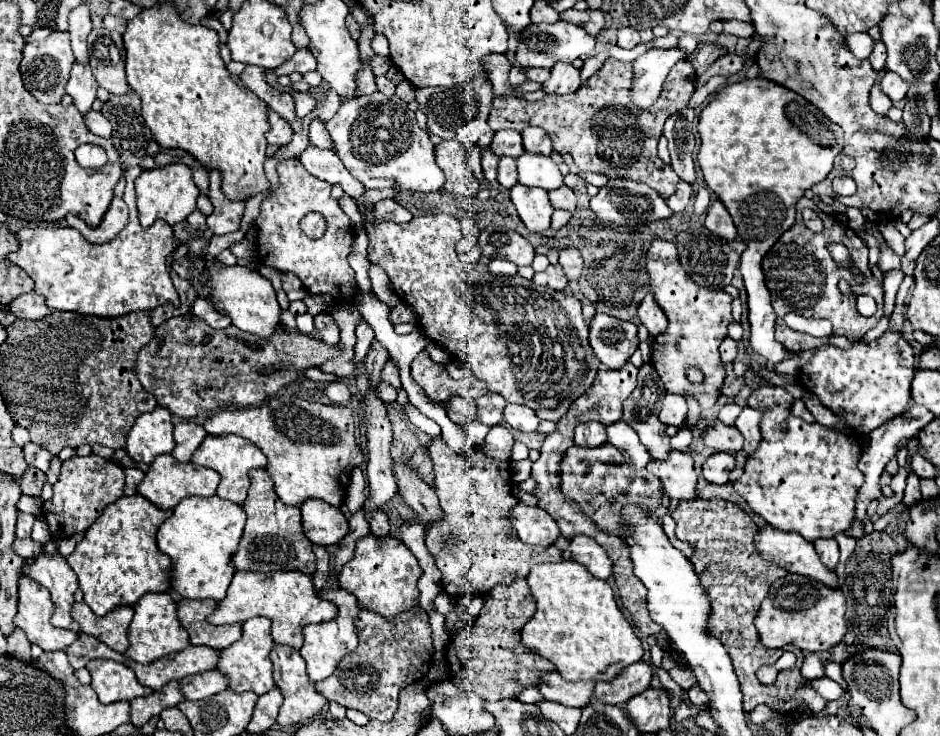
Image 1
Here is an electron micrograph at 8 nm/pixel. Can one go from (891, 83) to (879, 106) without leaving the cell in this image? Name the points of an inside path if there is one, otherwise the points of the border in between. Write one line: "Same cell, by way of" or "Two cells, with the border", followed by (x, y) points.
Two cells, with the border (880, 84), (881, 88), (884, 90), (884, 93), (886, 93), (886, 95), (893, 102)

